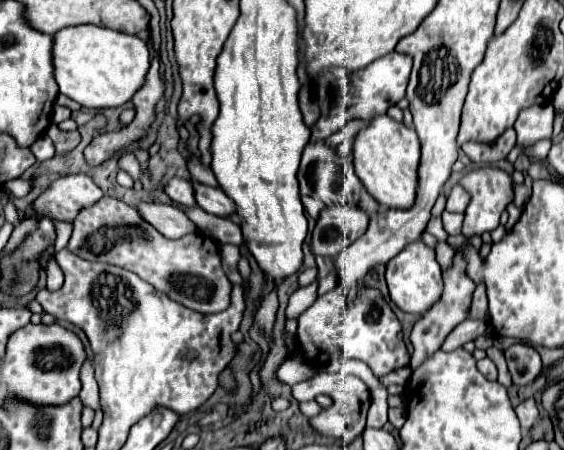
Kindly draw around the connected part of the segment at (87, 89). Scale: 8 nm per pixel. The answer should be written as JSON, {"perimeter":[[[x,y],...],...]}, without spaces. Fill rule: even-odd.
{"perimeter":[[[98,25],[68,27],[54,37],[54,73],[60,93],[78,101],[82,107],[122,107],[146,83],[146,73],[150,69],[150,49],[140,37]]]}

